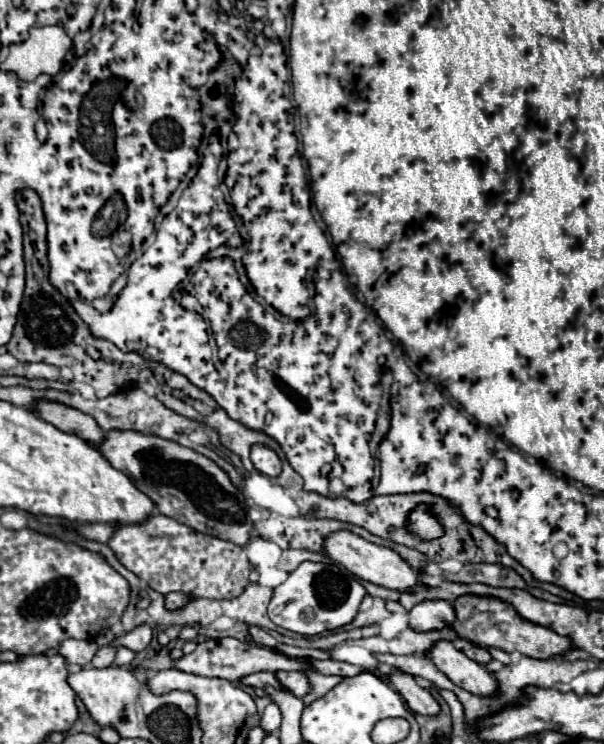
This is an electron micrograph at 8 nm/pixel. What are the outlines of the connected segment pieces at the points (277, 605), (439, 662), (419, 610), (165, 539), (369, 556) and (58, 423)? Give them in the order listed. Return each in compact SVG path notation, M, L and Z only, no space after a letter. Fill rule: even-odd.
M305 561L289 575L283 585L273 591L269 619L275 625L299 635L319 635L323 631L331 631L351 623L365 595L365 587L357 579L341 571L341 567L333 563L327 565Z
M437 641L427 657L441 669L455 685L463 687L469 693L479 695L495 695L497 683L489 671L485 671L479 663L471 661L463 651L457 651L451 641Z
M435 599L435 601L421 601L411 609L411 627L419 631L427 629L443 629L455 621L455 615L451 613L451 601L447 599Z
M151 513L145 521L123 525L109 541L117 559L143 579L151 589L167 595L171 591L191 593L191 597L235 599L251 583L251 563L241 545L223 541L205 533L195 533L179 521L171 521L161 513Z
M333 531L323 541L325 553L335 561L341 563L349 573L353 573L359 579L371 581L375 585L387 587L387 589L411 589L411 585L419 585L417 571L411 569L393 549L379 547L371 541L365 541L363 537L351 533L351 531Z
M39 399L39 401L35 401L35 411L39 413L41 419L55 425L57 429L61 429L65 433L73 433L89 443L95 443L95 441L99 441L99 437L103 437L103 429L95 423L95 419L91 415L87 415L79 409L73 409L69 405Z

